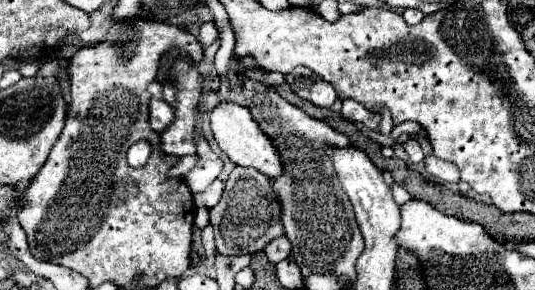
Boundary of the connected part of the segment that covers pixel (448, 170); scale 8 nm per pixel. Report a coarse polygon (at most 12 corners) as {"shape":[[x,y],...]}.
{"shape":[[427,156],[427,170],[443,182],[457,184],[459,168],[455,164]]}

